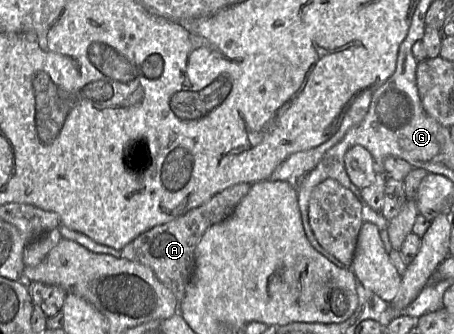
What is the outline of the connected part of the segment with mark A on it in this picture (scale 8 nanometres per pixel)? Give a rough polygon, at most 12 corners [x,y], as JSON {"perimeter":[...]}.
{"perimeter":[[239,183],[140,234],[121,257],[151,268],[180,302],[195,249],[252,184]]}

